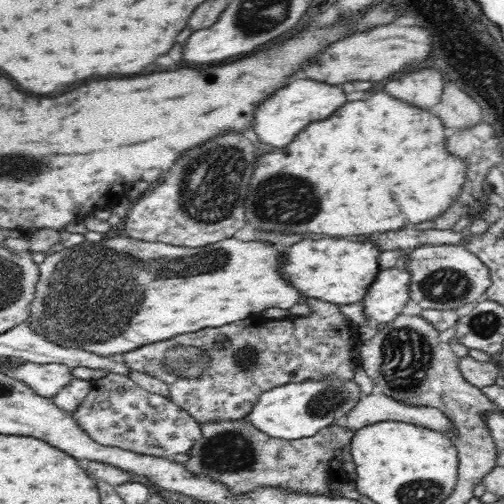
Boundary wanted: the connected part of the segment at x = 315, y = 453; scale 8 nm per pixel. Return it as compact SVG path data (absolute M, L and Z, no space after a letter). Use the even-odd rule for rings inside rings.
M218 421L201 423L204 436L188 453L188 471L225 484L234 494L246 494L260 486L281 486L284 490L299 490L339 498L340 484L351 481L343 468L342 446L349 449L354 431L329 426L315 436L298 440L268 438L248 421Z

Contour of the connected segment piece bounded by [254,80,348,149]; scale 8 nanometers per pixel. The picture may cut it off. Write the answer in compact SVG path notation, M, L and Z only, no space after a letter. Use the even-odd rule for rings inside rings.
M294 80L290 86L280 88L274 96L270 96L266 102L262 102L256 108L256 118L254 118L254 132L258 134L260 142L270 144L274 148L282 148L290 144L304 126L330 118L340 106L344 106L346 94L341 86L332 86L324 82L314 82L314 80Z

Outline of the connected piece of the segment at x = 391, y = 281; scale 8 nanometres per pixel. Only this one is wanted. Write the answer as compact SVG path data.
M407 266L382 269L370 285L362 304L371 323L393 321L410 300L409 286L412 275Z

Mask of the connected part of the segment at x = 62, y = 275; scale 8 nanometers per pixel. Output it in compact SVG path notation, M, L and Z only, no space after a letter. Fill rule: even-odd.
M122 236L112 237L107 240L102 239L101 242L82 242L82 244L78 244L78 246L72 246L72 248L66 248L62 252L47 256L46 260L44 260L42 264L39 264L41 276L37 286L37 294L33 300L31 314L28 319L31 322L33 330L38 334L43 334L48 340L60 346L82 348L88 352L93 352L94 354L105 357L111 356L120 358L124 353L130 352L131 350L136 350L136 348L152 344L153 342L168 340L180 334L188 334L208 328L220 328L231 322L252 317L252 314L258 314L258 316L254 316L257 318L262 314L262 310L265 311L268 310L268 308L282 308L282 310L288 310L292 308L292 306L296 306L300 300L300 292L298 292L296 288L288 286L288 282L280 276L280 272L278 272L278 258L280 258L280 256L282 256L282 250L276 248L276 246L272 246L272 244L264 244L263 241L258 240L242 242L242 240L238 240L235 237L224 239L221 242L216 242L216 244L204 246L200 249L187 249L163 244L162 242L145 242L132 237ZM124 308L126 308L126 312L128 312L128 308L130 308L132 316L134 316L134 312L136 312L136 316L130 318L130 324L128 324L126 330L124 330L124 324L122 324L122 328L120 328L118 322L116 322L116 316L122 318Z

